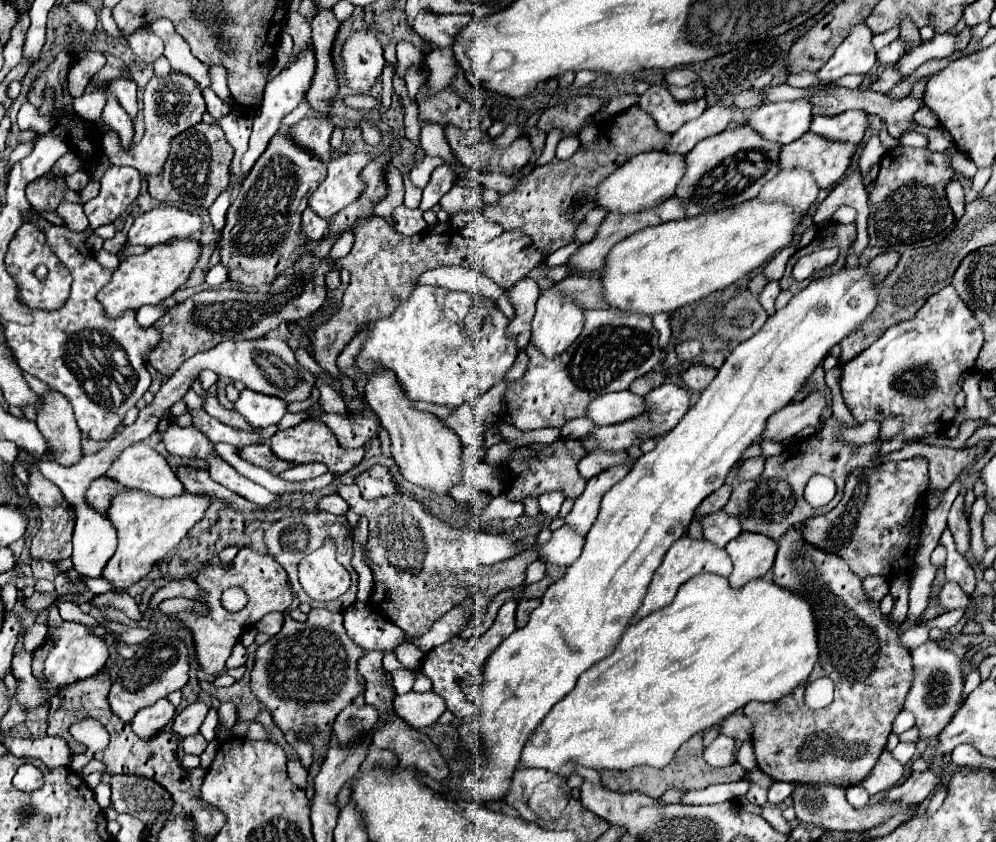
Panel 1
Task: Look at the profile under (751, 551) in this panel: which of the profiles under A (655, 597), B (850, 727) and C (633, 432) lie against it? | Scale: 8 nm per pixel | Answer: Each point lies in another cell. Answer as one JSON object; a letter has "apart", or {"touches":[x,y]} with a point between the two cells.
{"A":{"touches":[730,560]},"B":{"touches":[775,554]},"C":"apart"}

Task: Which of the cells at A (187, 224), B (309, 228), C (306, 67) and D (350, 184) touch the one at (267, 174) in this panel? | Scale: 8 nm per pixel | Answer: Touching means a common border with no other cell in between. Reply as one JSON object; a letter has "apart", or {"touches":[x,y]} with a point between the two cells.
{"A":"apart","B":{"touches":[301,223]},"C":{"touches":[257,158]},"D":{"touches":[318,185]}}

